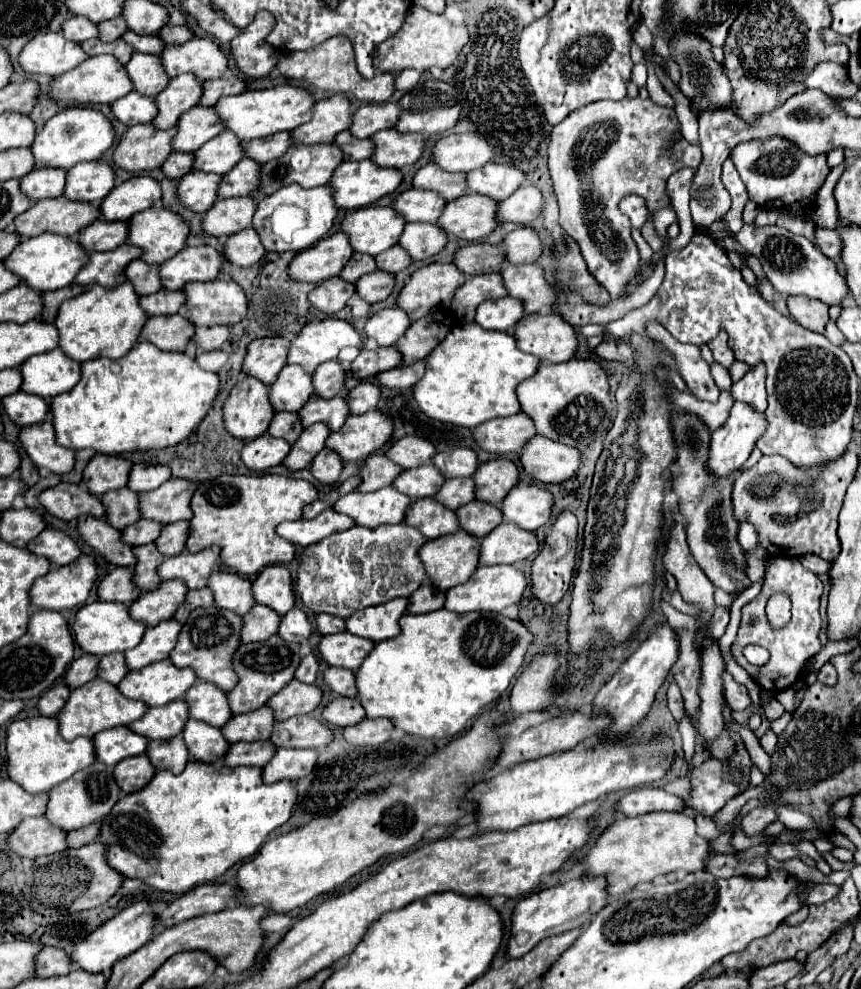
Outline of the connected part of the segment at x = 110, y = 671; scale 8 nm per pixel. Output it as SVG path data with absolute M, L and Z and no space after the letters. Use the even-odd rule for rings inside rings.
M109 653L99 657L99 667L97 667L97 677L103 681L109 681L113 685L117 685L125 675L127 675L127 667L123 661L123 653Z

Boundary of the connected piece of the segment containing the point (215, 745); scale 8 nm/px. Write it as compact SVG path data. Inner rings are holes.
M189 719L181 735L185 739L189 757L195 761L203 761L203 763L217 761L225 755L225 751L229 747L229 743L223 739L221 731L203 721Z

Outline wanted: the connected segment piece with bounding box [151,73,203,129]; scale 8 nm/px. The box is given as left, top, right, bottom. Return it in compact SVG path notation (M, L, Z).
M191 73L173 77L167 89L163 89L163 93L155 97L157 117L155 121L151 121L151 125L155 125L155 129L175 127L177 119L199 103L201 93L203 93L203 87Z

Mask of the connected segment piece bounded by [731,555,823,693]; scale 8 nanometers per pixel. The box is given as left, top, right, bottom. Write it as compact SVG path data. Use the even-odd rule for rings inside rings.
M781 555L781 557L777 557L773 561L769 571L765 573L763 591L751 603L743 605L743 609L741 609L741 625L739 625L737 639L731 645L731 655L737 661L737 665L741 665L761 689L773 691L773 693L789 689L797 681L805 661L821 651L821 641L819 641L821 595L823 595L821 579L815 573L807 571L797 557ZM775 593L785 593L791 599L791 605L793 605L791 621L781 629L771 629L769 623L767 623L767 617L765 617L765 605L767 605L769 597L775 595ZM747 645L765 647L769 651L769 655L771 655L769 661L765 665L759 665L759 667L751 665L743 655L743 649Z

